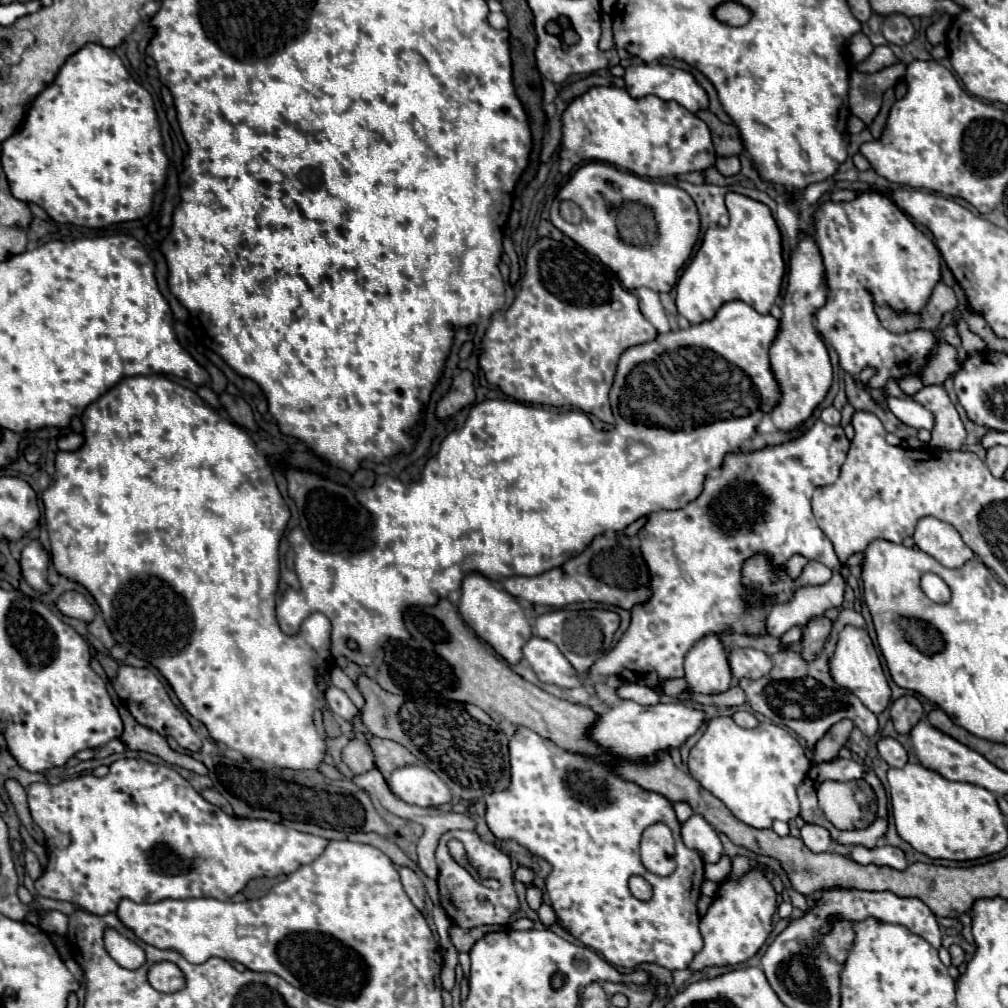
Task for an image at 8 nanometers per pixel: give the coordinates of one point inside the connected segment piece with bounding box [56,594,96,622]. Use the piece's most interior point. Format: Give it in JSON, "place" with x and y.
{"place":[82,609]}

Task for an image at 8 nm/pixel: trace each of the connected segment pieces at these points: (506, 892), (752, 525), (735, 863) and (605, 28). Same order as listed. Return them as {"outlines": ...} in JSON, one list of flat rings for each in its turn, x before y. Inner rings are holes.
{"outlines":[[[448,830,446,834,442,834,440,838,440,844,436,848,436,864,438,864,438,870,440,870,440,876,438,876,438,888,440,888,440,894,442,894,442,906,448,914,448,918,458,924,460,928,478,928,478,926,484,926,484,924,508,924,510,922,510,916,518,910,518,896,514,892,514,886,512,886,512,878,506,878,506,884,500,886,500,890,490,890,486,886,482,886,480,882,476,882,474,876,470,876,470,872,466,872,462,866,458,866,452,856,448,854,448,848,446,848,446,842,450,838,456,838,456,840,480,840,474,832,468,832,468,830]],[[816,420,802,436,784,444,784,450,790,448,790,454,782,454,782,444,766,446,754,452,732,452,724,458,720,470,706,478,704,490,696,500,692,500,680,510,652,512,648,516,648,522,640,528,638,536,644,560,652,576,654,596,648,604,634,606,628,630,624,632,616,648,596,660,590,674,602,678,616,674,626,682,660,688,660,684,668,678,684,678,684,656,706,634,732,632,748,636,766,636,766,616,772,606,772,600,768,596,760,596,756,604,750,604,746,600,746,594,752,590,744,590,742,566,754,554,768,554,772,558,768,562,774,570,784,570,786,562,794,554,800,554,808,560,818,560,828,568,838,566,838,556,832,548,832,542,816,524,810,498,818,486,828,486,838,480,840,466,844,464,848,454,848,446,850,442,842,426,830,426,822,420],[718,496,724,496,724,516,732,516,732,524,736,524,736,528,720,528,714,522,710,504]],[[734,858,732,860,732,872,728,874,728,878,726,880,736,880,738,876,742,876,744,872,748,870,748,858]],[[604,14,602,18,602,38,600,38,600,48,602,50,610,50,614,46,614,40,612,40,612,20,608,14]]]}

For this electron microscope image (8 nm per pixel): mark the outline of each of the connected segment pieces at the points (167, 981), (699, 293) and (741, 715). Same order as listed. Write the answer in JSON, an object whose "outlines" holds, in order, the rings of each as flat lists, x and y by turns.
{"outlines":[[[168,962,152,966,148,970,148,980,160,992,176,992,176,990,184,988,182,972,174,964,168,964]],[[734,192,726,194,726,208,730,212,730,224,726,228,710,226,704,232,698,252,676,284,676,308,690,324,710,320,730,300,742,300,758,314,768,314,780,294,784,260,782,240,772,212,762,202]],[[734,712,732,718,742,728,756,728,758,726,758,720,756,720,756,716,752,712]]]}

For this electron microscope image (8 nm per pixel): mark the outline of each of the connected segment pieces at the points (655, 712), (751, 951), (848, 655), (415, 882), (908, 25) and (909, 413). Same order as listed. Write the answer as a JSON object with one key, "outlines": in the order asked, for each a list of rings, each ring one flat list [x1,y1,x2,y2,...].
{"outlines":[[[622,700,620,704,598,716,590,736,614,756,652,762,656,760,656,752,668,752,668,748,672,746,682,746,686,738,690,738,702,726,704,718,706,714,702,710,690,708,684,702,660,702,654,706,642,706,630,700]],[[748,872,736,882,720,884,712,906,699,922,703,948,696,954,690,970,702,970,706,966,740,964,752,958,766,942,772,930,772,914,776,910,776,892,772,884,760,872]],[[846,626,838,634,836,650,828,660,828,668,832,672,832,680,836,680,836,684,840,684,842,688,848,688,852,694,856,694,862,700,862,704,874,714,880,714,890,704,890,688,882,672,876,648,866,630,856,626]],[[400,868,400,876,402,876,402,886,406,890,406,894,410,896,412,904,424,914,424,884,420,882,420,878,410,870,410,868]],[[890,14,884,18,882,34,890,44,904,46,914,38,914,26,908,16,904,14]],[[888,398,886,400,888,408,892,410,892,414,904,422,906,426,912,426,916,430,920,428,926,428,926,430,932,430,934,428,934,414,924,408,922,404,918,404,916,400,912,398]]]}

